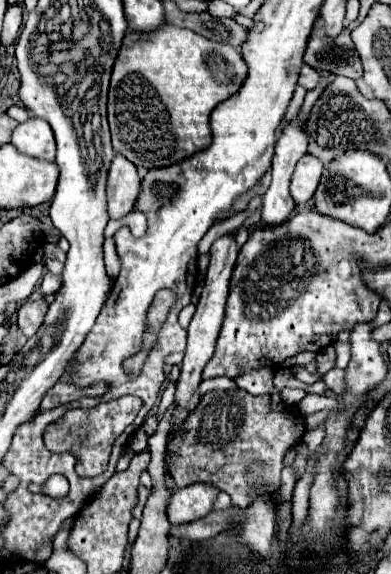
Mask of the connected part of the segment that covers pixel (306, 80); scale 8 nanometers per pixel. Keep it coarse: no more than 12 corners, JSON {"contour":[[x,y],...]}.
{"contour":[[307,65],[301,69],[299,85],[311,91],[319,85],[321,75]]}

